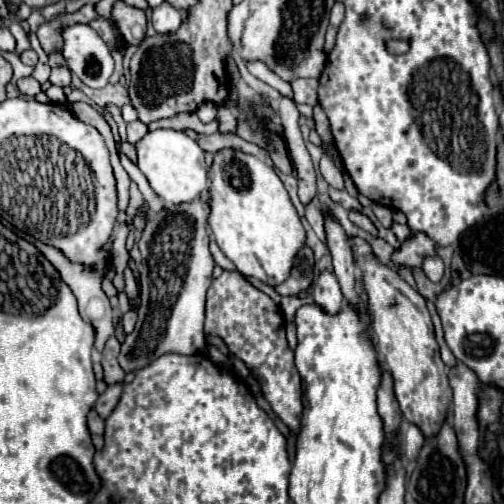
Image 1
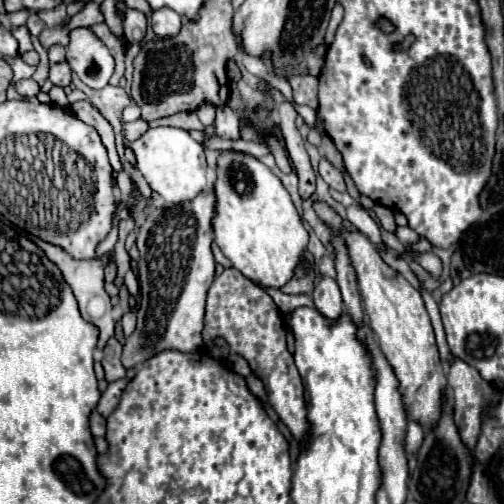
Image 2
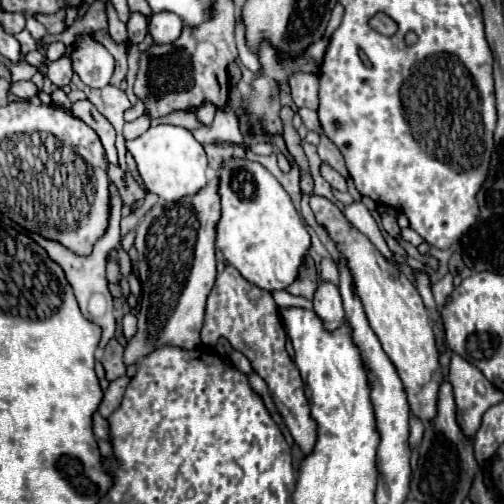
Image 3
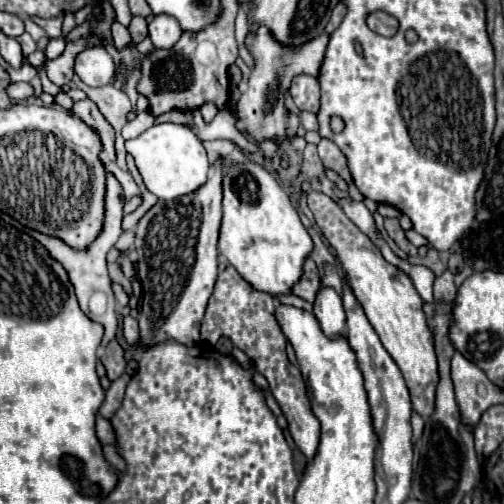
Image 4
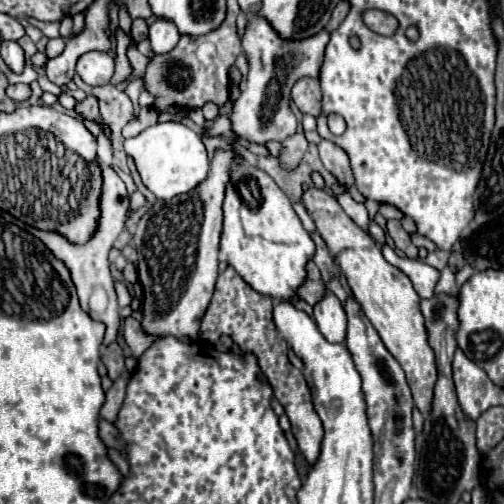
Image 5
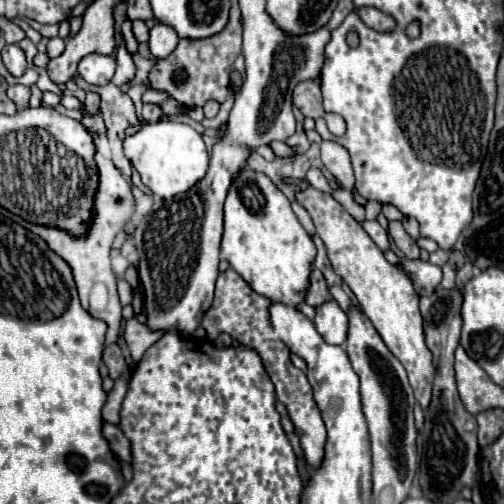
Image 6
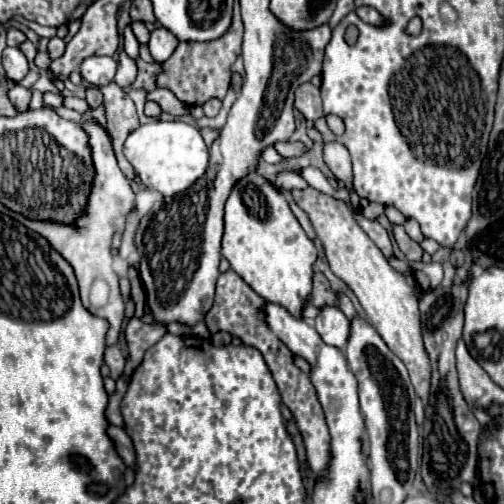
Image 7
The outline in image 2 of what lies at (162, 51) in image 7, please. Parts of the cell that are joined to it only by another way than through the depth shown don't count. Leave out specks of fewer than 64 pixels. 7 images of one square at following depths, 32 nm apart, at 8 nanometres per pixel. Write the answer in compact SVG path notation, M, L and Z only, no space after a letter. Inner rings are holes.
M170 8L154 10L150 22L158 40L170 40L172 36L178 36L182 28L182 18Z

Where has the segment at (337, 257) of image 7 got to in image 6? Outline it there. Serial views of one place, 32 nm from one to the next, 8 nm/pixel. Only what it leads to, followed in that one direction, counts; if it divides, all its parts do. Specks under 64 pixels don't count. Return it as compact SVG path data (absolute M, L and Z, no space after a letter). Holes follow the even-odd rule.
M306 188L296 192L296 202L304 206L306 212L312 216L316 234L322 238L326 246L328 260L334 272L350 286L350 290L354 292L354 296L362 306L362 312L370 318L372 326L378 330L388 350L404 364L410 384L414 388L414 396L426 410L432 396L430 390L432 390L434 366L432 366L432 354L424 344L422 316L418 310L420 296L416 294L410 278L384 258L382 250L372 242L372 238L362 230L362 226L332 196L314 188Z

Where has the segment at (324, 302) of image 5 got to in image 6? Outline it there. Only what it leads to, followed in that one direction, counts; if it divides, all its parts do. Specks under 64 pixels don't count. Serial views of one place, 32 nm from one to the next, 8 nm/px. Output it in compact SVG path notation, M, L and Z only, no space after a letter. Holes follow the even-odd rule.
M336 300L324 302L322 306L316 308L316 318L314 318L316 330L328 344L344 346L344 340L348 336L348 316L340 310Z

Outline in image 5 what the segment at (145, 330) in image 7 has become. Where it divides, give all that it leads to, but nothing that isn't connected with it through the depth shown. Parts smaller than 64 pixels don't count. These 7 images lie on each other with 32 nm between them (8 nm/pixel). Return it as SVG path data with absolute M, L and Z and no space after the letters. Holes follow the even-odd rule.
M126 318L124 320L124 338L126 338L126 344L132 350L134 360L138 360L144 354L144 350L148 350L156 340L156 336L144 332L142 324L136 318Z

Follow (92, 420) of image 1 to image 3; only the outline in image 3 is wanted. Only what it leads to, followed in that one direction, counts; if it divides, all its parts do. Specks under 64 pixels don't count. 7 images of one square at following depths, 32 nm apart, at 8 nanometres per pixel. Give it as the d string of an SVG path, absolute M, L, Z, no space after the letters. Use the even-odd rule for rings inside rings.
M98 412L94 414L94 434L96 434L98 440L110 442L110 440L108 440L108 420L102 418Z

